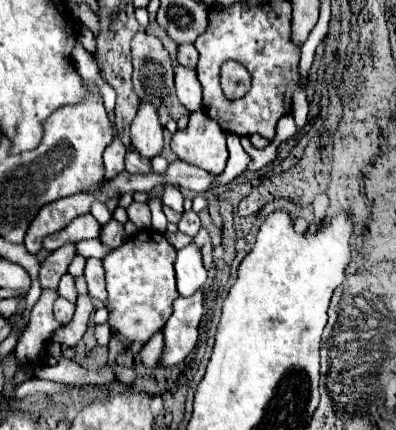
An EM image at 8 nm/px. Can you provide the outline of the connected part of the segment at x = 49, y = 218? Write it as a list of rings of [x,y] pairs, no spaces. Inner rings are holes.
[[[76,193],[72,197],[58,199],[54,203],[48,203],[40,209],[36,219],[32,221],[32,227],[28,229],[28,235],[24,239],[26,249],[36,254],[42,247],[42,239],[46,235],[52,235],[56,231],[62,231],[72,219],[86,215],[90,211],[90,205],[96,197],[88,193]]]

